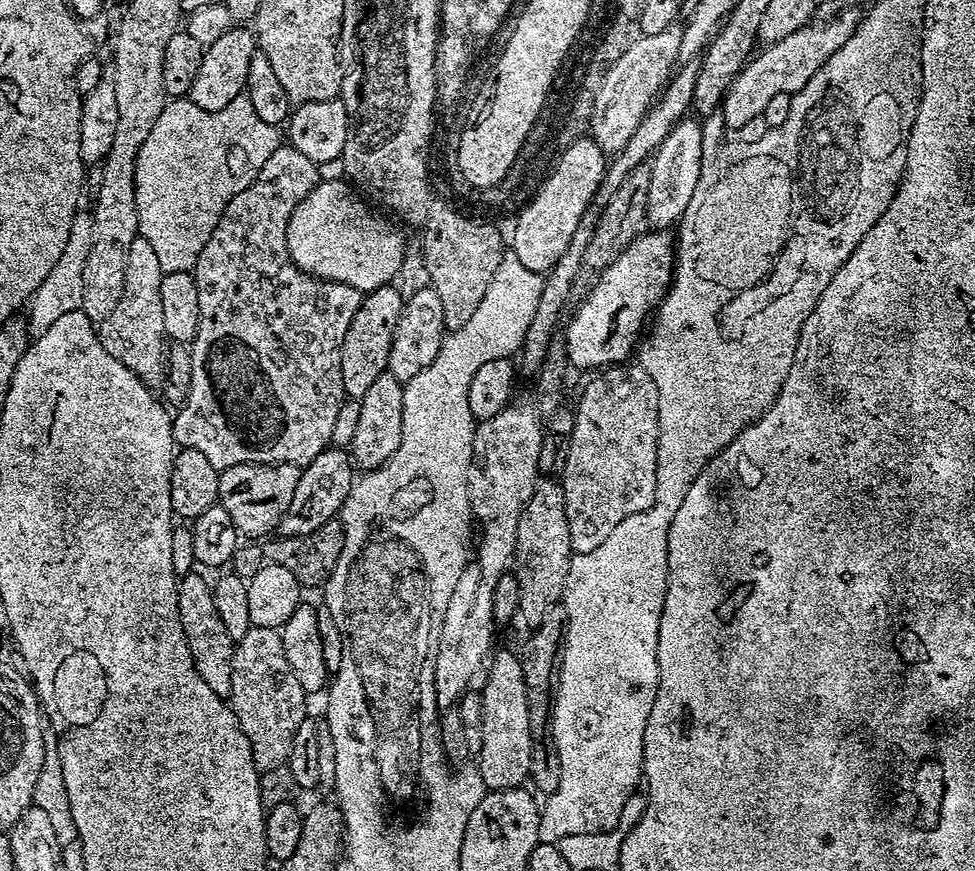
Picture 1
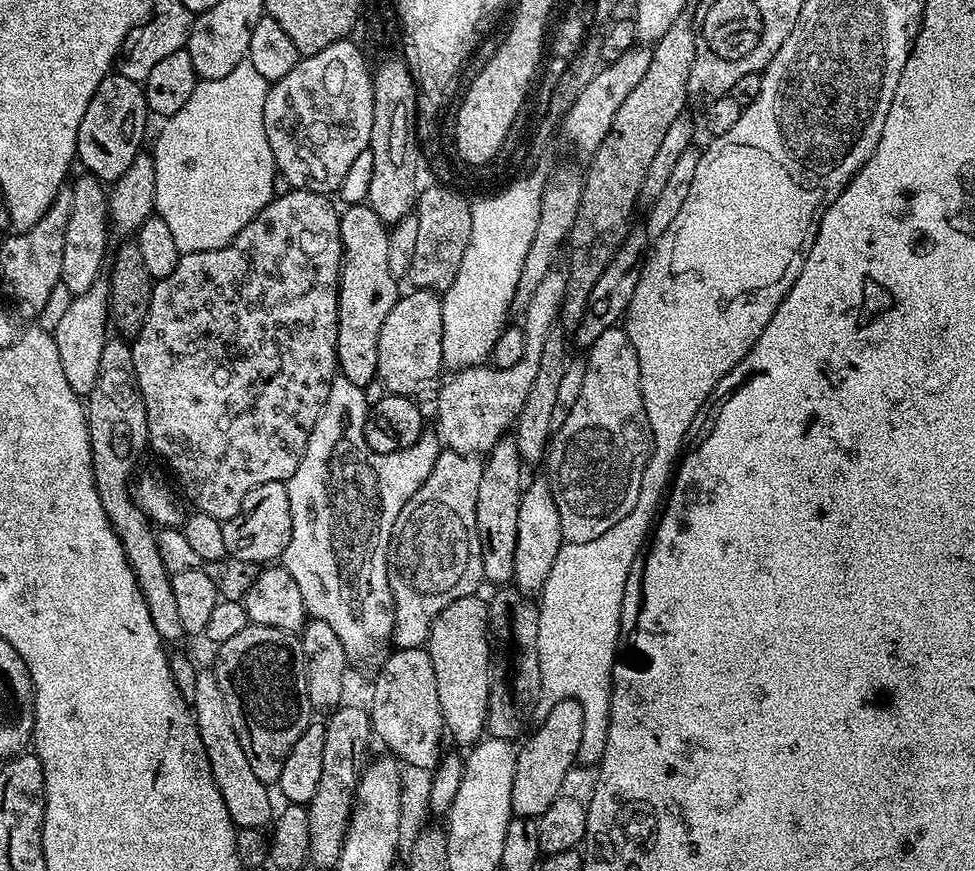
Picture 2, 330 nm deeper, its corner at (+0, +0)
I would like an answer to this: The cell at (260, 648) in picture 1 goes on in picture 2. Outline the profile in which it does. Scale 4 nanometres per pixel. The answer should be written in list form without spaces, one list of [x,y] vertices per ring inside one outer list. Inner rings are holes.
[[[249,623],[248,627],[219,645],[215,651],[214,671],[218,686],[222,690],[222,698],[226,698],[226,710],[230,710],[230,722],[234,722],[234,734],[238,734],[238,742],[242,742],[242,751],[250,761],[250,770],[254,770],[258,782],[279,785],[286,754],[290,754],[294,742],[302,738],[302,730],[306,730],[314,720],[310,698],[306,694],[304,653],[300,651],[299,639],[290,632]]]

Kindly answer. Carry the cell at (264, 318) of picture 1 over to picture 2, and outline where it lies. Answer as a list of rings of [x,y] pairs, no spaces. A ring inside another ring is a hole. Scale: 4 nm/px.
[[[301,188],[282,192],[273,195],[270,203],[251,222],[242,226],[242,230],[226,246],[218,250],[183,253],[178,266],[174,266],[174,270],[170,270],[166,278],[153,283],[146,322],[142,322],[142,330],[131,341],[136,384],[140,387],[146,406],[151,451],[156,451],[168,463],[168,468],[176,475],[185,498],[193,504],[191,507],[202,514],[210,514],[210,518],[221,522],[238,514],[242,498],[246,498],[246,494],[254,490],[254,486],[262,486],[275,480],[287,482],[294,470],[298,470],[298,462],[302,462],[302,454],[306,454],[314,422],[318,422],[318,414],[322,414],[322,406],[326,406],[326,398],[330,398],[330,386],[338,375],[338,298],[340,268],[344,265],[340,212],[328,201],[331,199],[325,193]]]

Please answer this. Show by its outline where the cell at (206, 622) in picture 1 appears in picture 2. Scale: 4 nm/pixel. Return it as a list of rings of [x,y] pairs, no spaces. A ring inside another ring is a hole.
[[[198,671],[194,700],[190,707],[196,718],[206,758],[210,762],[210,774],[214,774],[218,794],[222,794],[222,802],[226,802],[226,810],[233,824],[237,828],[263,829],[274,816],[274,808],[272,812],[272,804],[268,801],[270,788],[269,785],[258,782],[254,770],[250,770],[250,761],[242,751],[242,742],[238,742],[238,734],[234,734],[234,722],[230,722],[230,710],[226,710],[226,698],[222,698],[215,671]]]

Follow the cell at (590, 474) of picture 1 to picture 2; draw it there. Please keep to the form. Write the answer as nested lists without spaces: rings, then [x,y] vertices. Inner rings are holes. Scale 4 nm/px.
[[[617,326],[605,330],[598,342],[586,352],[586,379],[582,382],[582,394],[578,402],[566,414],[566,422],[555,429],[546,453],[548,473],[546,479],[552,487],[554,506],[558,506],[558,520],[562,522],[562,534],[569,544],[590,542],[598,534],[606,534],[610,526],[618,526],[638,502],[638,490],[642,490],[642,470],[646,470],[652,451],[652,431],[646,418],[646,406],[642,402],[642,386],[638,370],[638,354],[634,354],[634,342]]]

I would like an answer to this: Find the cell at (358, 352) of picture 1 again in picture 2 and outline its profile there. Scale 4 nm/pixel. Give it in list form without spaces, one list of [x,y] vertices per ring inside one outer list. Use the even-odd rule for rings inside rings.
[[[367,203],[349,204],[340,212],[344,265],[340,268],[336,363],[339,375],[362,389],[367,389],[368,383],[376,380],[378,334],[382,330],[382,322],[386,322],[386,314],[394,310],[394,302],[398,298],[398,278],[390,274],[389,231],[389,225],[384,224]]]

